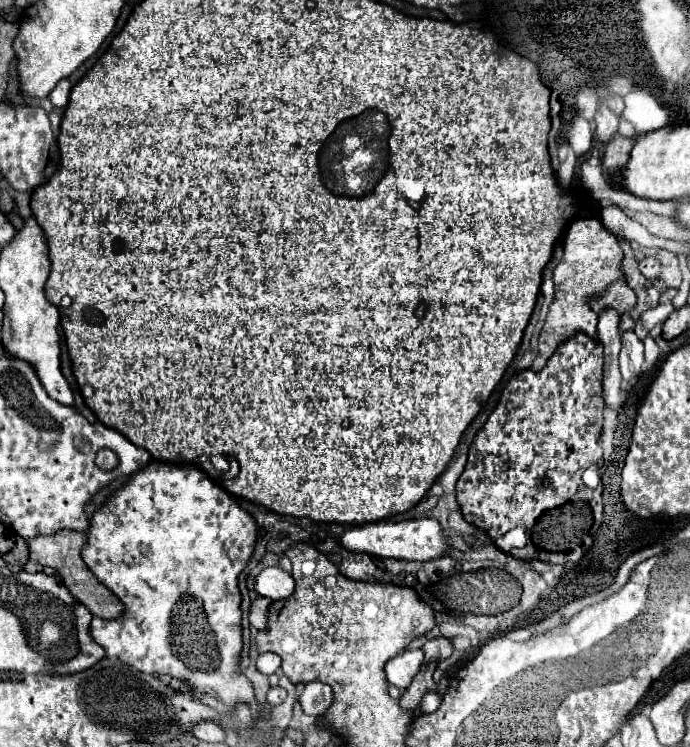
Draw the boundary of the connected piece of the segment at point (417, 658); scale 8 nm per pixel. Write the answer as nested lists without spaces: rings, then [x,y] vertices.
[[[422,649],[404,651],[404,653],[396,655],[396,657],[392,657],[392,659],[386,663],[386,667],[384,667],[388,683],[390,683],[390,685],[396,685],[398,689],[406,689],[406,687],[412,683],[414,675],[418,673],[422,661],[424,661]]]

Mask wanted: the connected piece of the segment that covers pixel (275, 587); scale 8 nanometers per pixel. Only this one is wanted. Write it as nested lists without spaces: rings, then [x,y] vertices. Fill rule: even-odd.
[[[266,567],[258,573],[256,583],[254,583],[254,591],[260,597],[268,597],[272,601],[278,601],[278,599],[292,595],[294,579],[290,573],[282,571],[280,567]]]

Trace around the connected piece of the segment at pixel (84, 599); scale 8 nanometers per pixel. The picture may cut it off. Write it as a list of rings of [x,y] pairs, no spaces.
[[[60,531],[60,535],[38,535],[36,539],[28,539],[28,547],[30,547],[30,559],[38,561],[44,567],[54,567],[60,571],[60,577],[64,581],[64,585],[70,589],[70,593],[90,609],[92,615],[104,617],[104,619],[118,619],[120,615],[124,615],[124,605],[120,603],[120,599],[116,599],[116,595],[102,585],[96,575],[86,567],[84,559],[82,559],[82,549],[86,543],[86,533],[82,531]]]

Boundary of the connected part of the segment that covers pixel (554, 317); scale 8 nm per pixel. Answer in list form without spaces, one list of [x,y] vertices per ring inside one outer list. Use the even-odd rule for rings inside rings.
[[[582,219],[572,221],[565,230],[563,239],[562,261],[554,269],[554,303],[548,311],[546,325],[538,339],[538,355],[534,359],[531,369],[540,371],[550,355],[556,351],[560,343],[576,333],[586,333],[588,337],[596,339],[596,323],[598,315],[590,309],[590,297],[600,297],[612,283],[624,279],[622,273],[622,259],[624,253],[618,245],[618,239],[608,233],[598,219]]]

